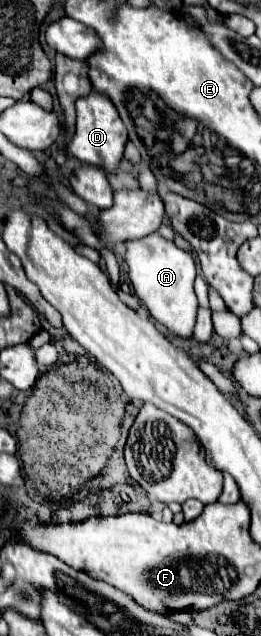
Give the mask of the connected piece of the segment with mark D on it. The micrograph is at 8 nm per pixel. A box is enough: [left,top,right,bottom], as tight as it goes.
[69,90,127,172]

